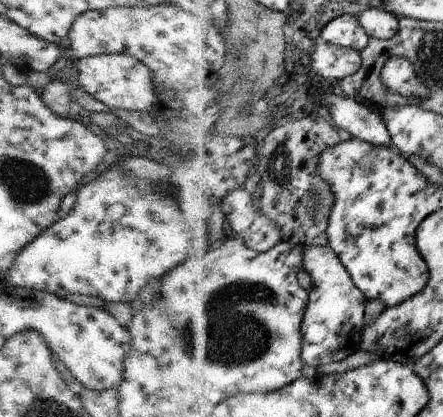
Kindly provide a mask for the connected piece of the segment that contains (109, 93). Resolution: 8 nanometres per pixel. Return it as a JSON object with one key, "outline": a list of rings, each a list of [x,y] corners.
{"outline":[[[125,54],[96,55],[73,62],[77,86],[82,86],[108,107],[140,111],[144,116],[150,114],[154,102],[158,101],[152,71],[137,58]]]}

